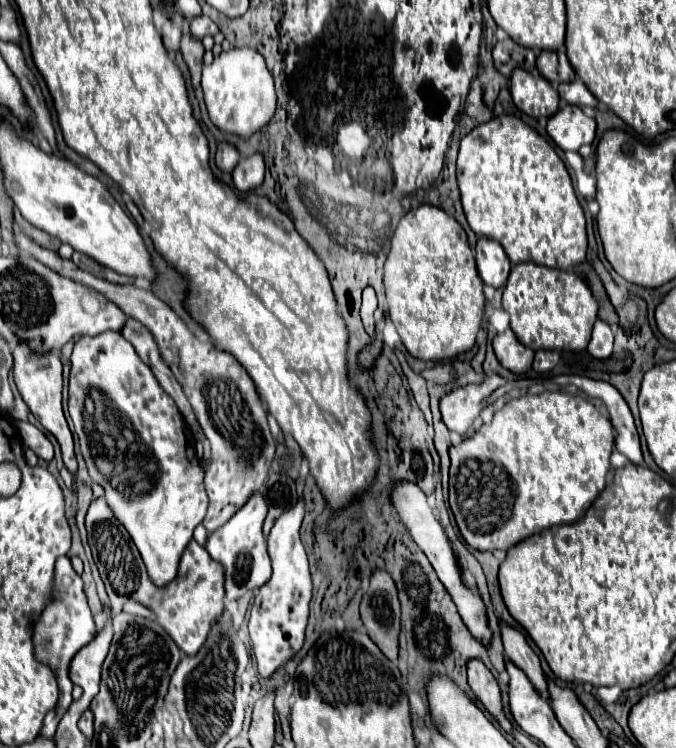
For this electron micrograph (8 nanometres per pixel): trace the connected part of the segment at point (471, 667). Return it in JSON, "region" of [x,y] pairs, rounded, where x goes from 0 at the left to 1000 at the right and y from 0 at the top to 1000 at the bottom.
{"region":[[[700,880],[691,885],[691,904],[694,904],[694,917],[703,933],[741,965],[741,971],[756,979],[756,965],[747,960],[744,947],[741,947],[741,928],[738,928],[738,914],[732,904],[723,898],[723,893]]]}

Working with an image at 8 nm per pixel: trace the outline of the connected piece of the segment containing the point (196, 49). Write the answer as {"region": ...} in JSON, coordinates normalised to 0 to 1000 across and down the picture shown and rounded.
{"region":[[[274,29],[274,45],[271,45],[271,53],[268,53],[268,72],[271,72],[271,80],[280,91],[280,99],[283,99],[283,112],[286,118],[294,115],[297,110],[297,88],[300,88],[300,61],[294,53],[286,53],[280,48],[280,29]]]}

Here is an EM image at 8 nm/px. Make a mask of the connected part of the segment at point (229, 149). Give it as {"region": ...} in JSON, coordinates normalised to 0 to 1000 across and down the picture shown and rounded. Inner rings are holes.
{"region":[[[324,193],[321,195],[321,209],[318,209],[318,219],[324,227],[330,230],[345,230],[348,219],[354,217],[354,203],[342,195],[342,193]]]}

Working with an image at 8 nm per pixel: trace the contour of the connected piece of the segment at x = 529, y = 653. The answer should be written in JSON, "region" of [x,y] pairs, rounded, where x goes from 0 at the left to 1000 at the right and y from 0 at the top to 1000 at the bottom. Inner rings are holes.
{"region":[[[738,832],[738,837],[741,837],[741,856],[744,856],[747,877],[756,885],[762,885],[783,904],[783,909],[788,912],[791,922],[797,922],[797,928],[806,928],[809,930],[809,909],[806,909],[806,901],[800,896],[800,888],[797,888],[794,874],[780,861],[777,848],[768,845],[765,840],[747,834],[747,832]]]}

